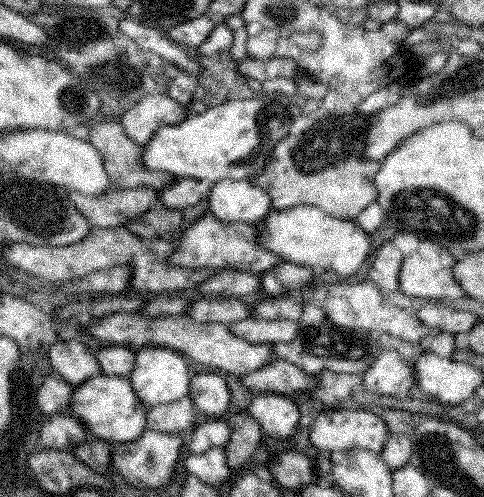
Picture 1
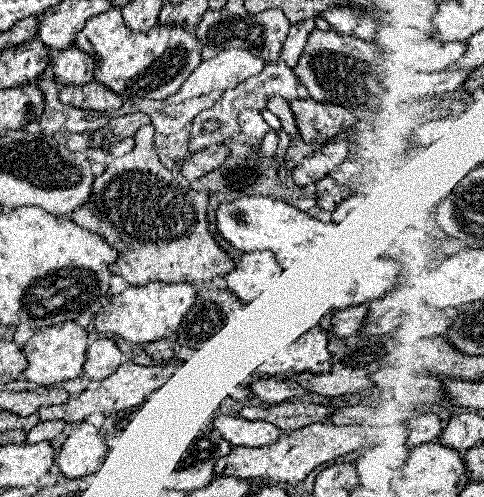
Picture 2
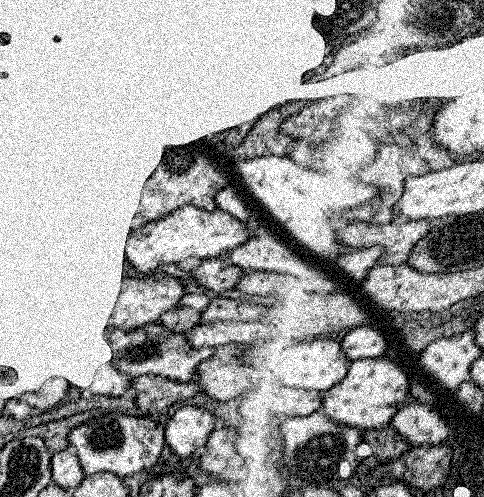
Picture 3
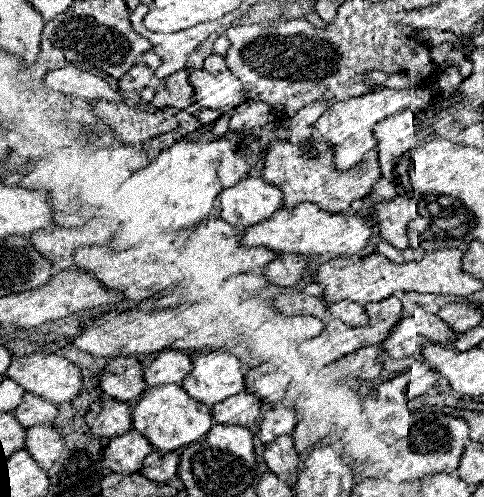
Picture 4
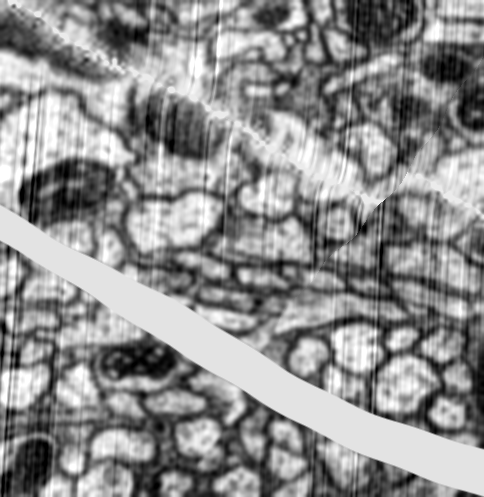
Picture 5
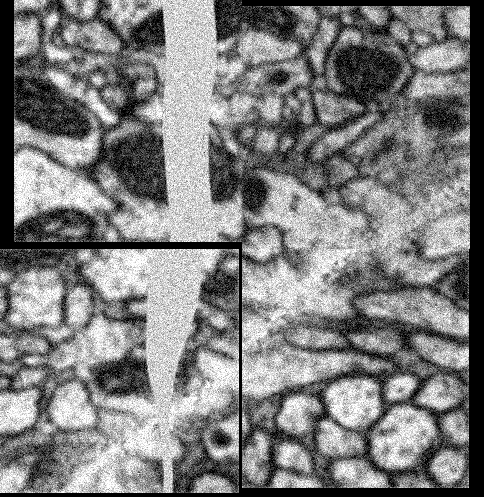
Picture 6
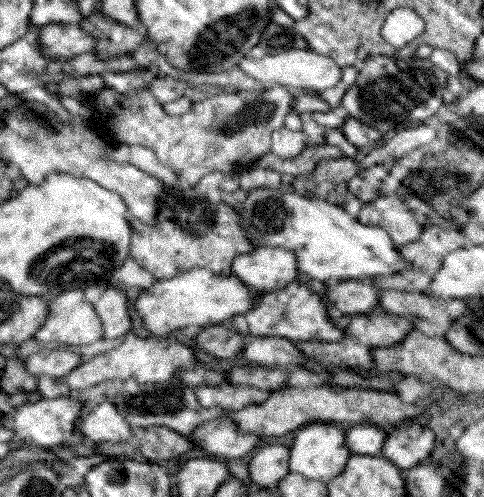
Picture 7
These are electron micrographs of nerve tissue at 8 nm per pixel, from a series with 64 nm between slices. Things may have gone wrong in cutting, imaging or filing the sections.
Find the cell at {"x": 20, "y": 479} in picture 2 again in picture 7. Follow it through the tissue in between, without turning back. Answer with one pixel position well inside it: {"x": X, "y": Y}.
{"x": 47, "y": 423}

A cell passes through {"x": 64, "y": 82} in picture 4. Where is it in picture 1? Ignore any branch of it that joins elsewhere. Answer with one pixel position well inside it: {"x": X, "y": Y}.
{"x": 148, "y": 40}

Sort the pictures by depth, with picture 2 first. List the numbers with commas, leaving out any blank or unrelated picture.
2, 6, 5, 1, 7, 3, 4

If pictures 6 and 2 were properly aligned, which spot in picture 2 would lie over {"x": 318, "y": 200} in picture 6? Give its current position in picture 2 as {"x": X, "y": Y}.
{"x": 317, "y": 220}

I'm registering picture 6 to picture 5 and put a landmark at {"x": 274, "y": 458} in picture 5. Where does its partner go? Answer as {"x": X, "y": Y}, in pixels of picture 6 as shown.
{"x": 274, "y": 483}

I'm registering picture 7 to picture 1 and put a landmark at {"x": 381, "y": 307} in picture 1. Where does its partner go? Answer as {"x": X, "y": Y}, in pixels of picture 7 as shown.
{"x": 110, "y": 360}

